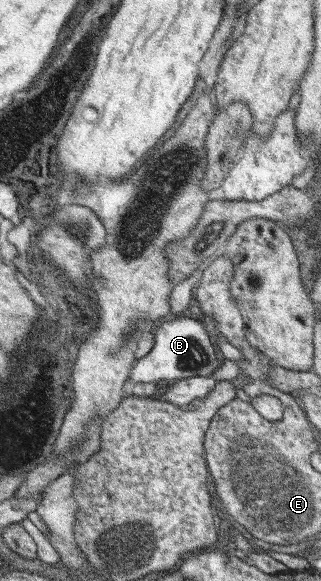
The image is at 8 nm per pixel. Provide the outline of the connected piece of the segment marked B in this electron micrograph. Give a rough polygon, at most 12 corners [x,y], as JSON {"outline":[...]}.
{"outline":[[181,314],[160,322],[132,381],[165,385],[219,367],[210,337]]}

